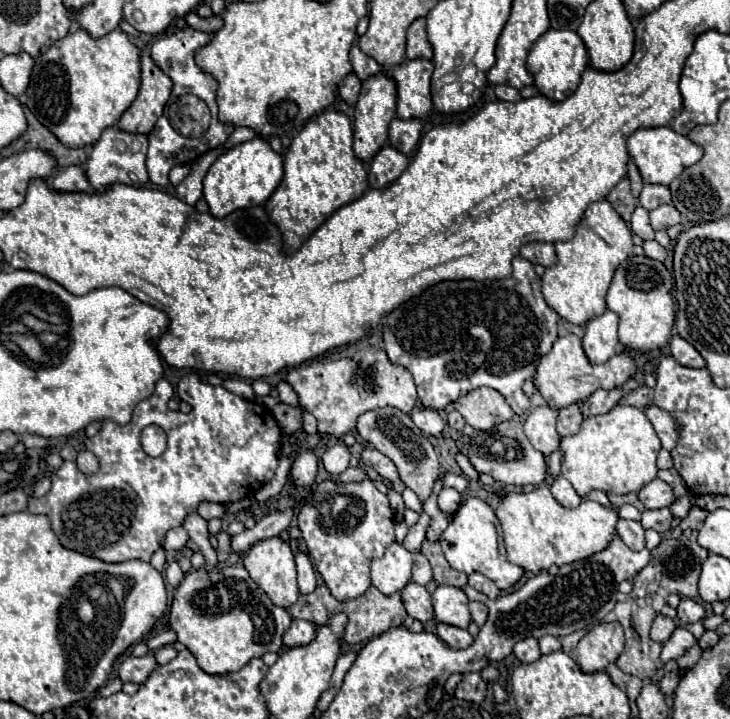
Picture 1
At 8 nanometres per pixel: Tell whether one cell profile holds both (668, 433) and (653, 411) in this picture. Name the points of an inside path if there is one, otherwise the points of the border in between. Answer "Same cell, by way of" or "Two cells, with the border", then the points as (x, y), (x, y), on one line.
Same cell, by way of (662, 420)

